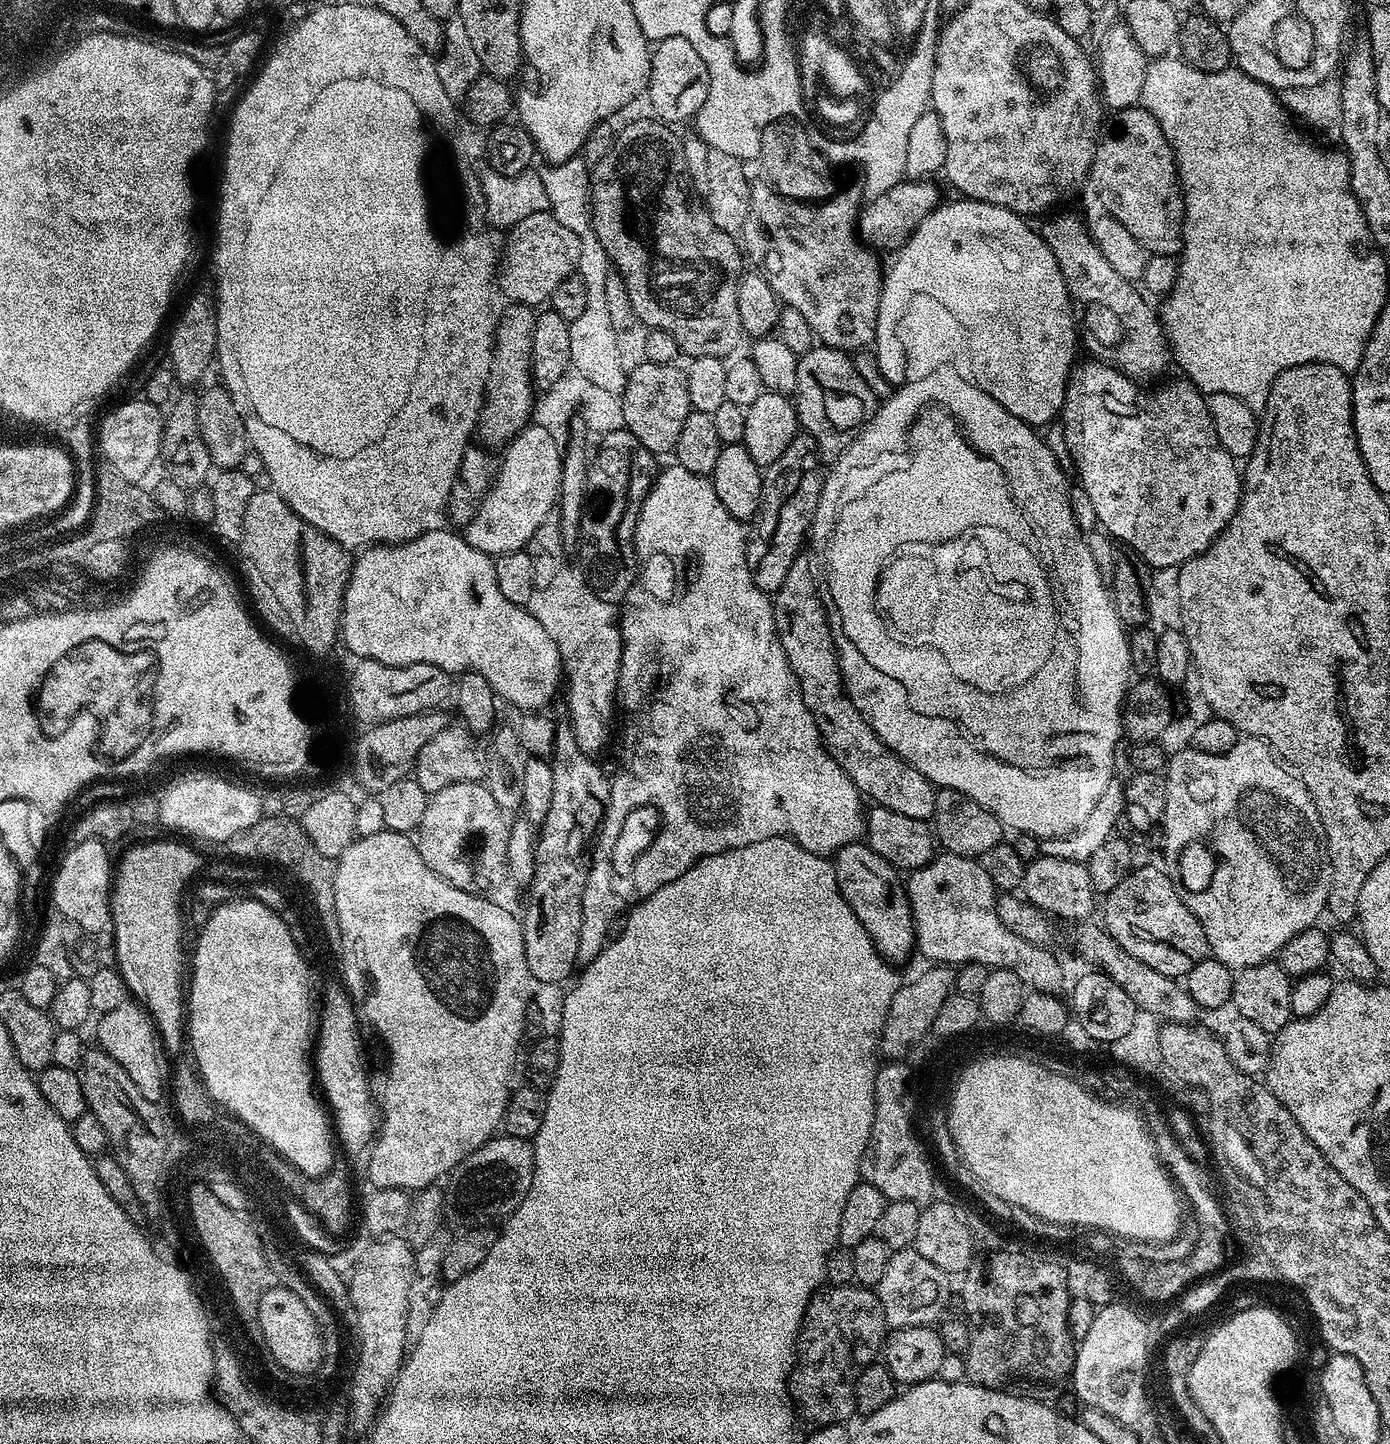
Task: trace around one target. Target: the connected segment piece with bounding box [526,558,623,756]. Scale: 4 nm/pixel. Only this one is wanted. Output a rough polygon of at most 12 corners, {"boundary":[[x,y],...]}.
{"boundary":[[566,558],[526,607],[571,670],[569,723],[591,756],[614,728],[617,604]]}

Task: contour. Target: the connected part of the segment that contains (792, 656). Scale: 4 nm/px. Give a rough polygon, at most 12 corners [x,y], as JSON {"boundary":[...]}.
{"boundary":[[814,564],[771,597],[824,749],[861,797],[931,821],[937,789],[848,693]]}

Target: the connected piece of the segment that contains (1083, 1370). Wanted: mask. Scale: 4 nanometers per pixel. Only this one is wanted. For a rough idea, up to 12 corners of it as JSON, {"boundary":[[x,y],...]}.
{"boundary":[[1135,1307],[1097,1311],[1071,1391],[1129,1426],[1144,1406],[1148,1343]]}

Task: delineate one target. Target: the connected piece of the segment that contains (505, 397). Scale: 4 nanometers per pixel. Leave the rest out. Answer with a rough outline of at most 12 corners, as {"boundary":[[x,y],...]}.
{"boundary":[[513,303],[499,317],[475,435],[507,445],[534,412],[537,313]]}

